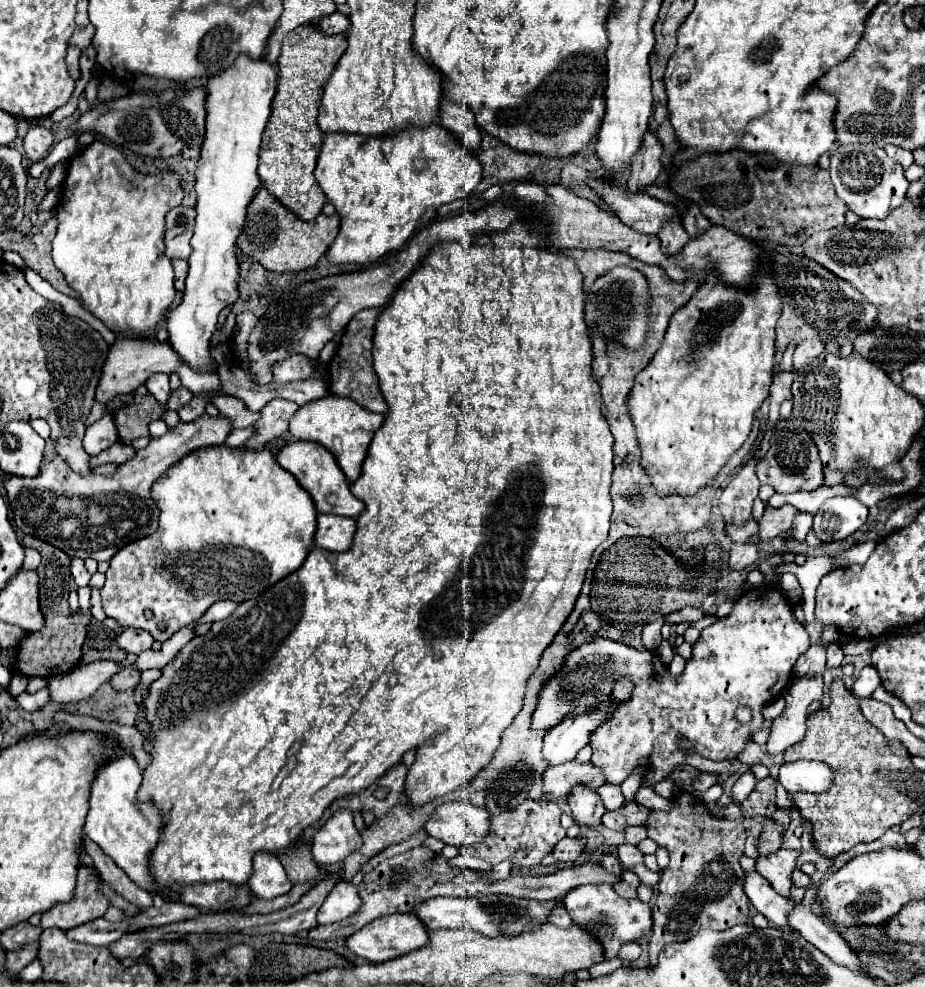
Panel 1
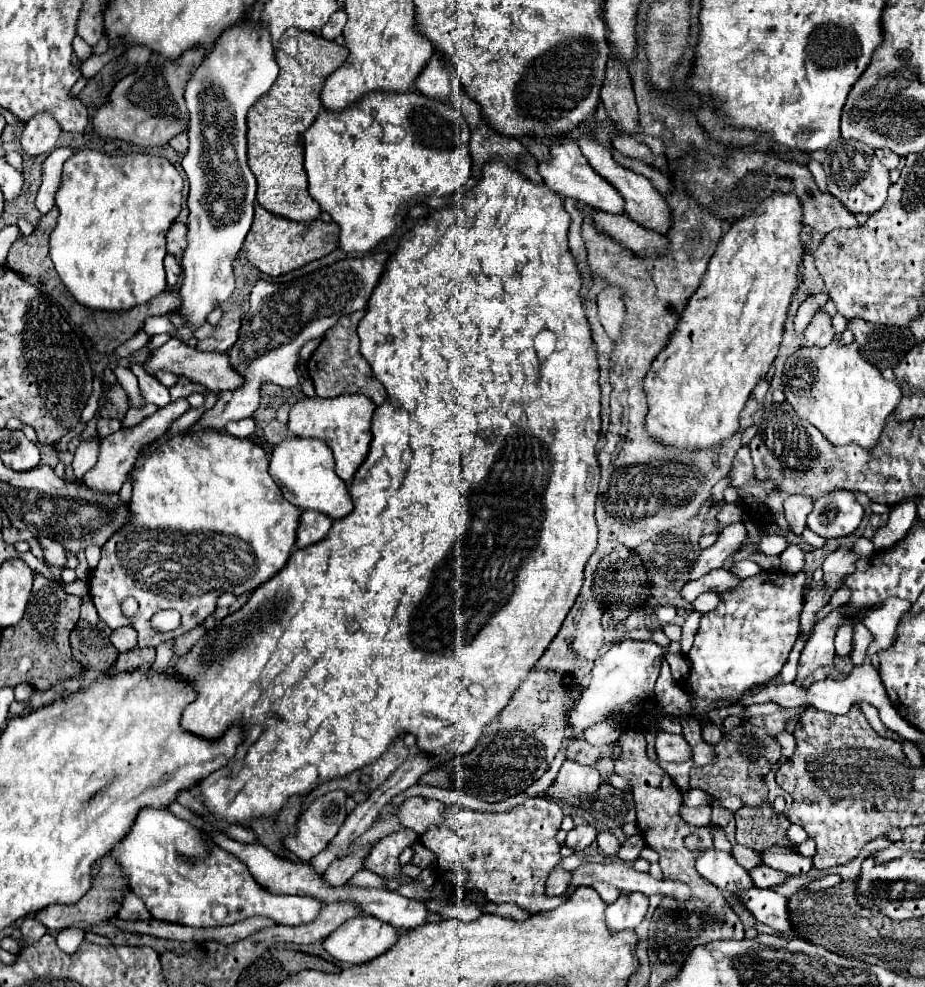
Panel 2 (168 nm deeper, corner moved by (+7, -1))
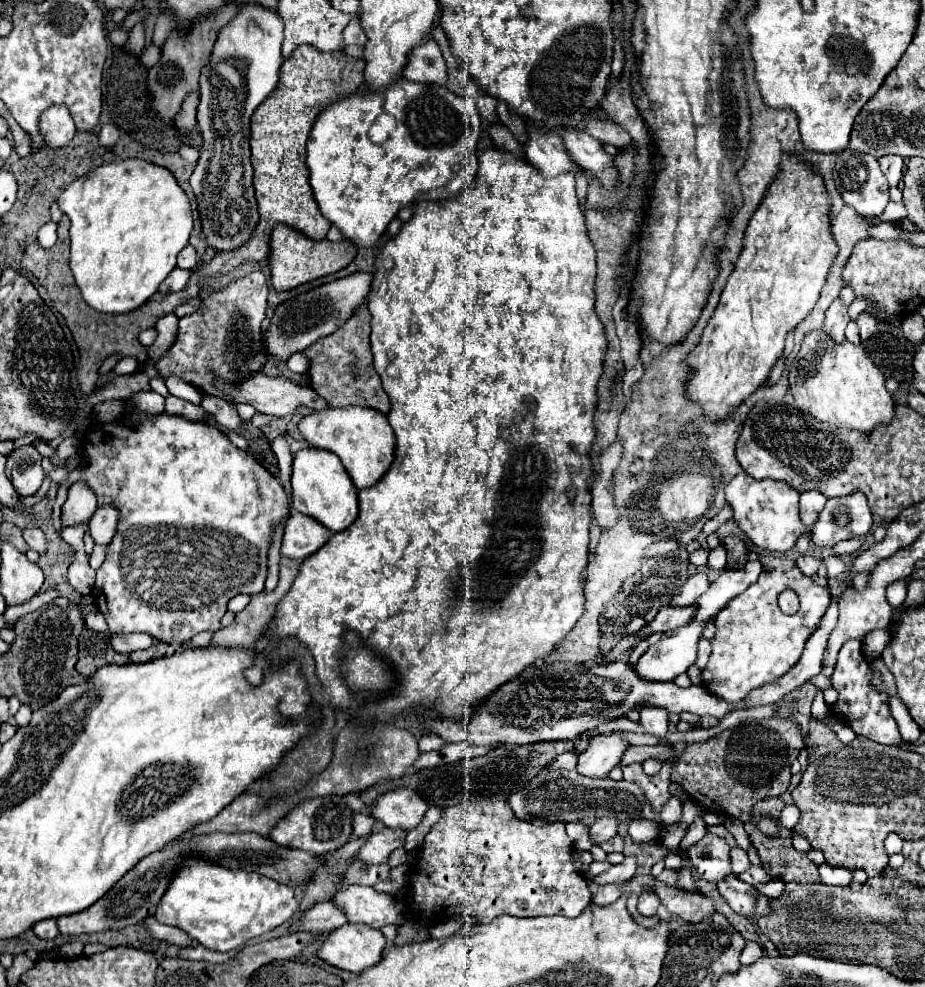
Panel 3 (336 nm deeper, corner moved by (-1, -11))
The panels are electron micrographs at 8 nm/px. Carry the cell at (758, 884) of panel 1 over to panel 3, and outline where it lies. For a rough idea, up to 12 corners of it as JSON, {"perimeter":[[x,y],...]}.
{"perimeter":[[707,833],[685,849],[697,873],[719,883],[731,875],[729,845]]}

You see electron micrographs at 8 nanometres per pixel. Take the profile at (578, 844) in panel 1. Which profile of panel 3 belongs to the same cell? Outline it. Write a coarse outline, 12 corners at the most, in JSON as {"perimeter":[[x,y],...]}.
{"perimeter":[[601,817],[591,827],[593,845],[611,841],[617,835],[619,821]]}

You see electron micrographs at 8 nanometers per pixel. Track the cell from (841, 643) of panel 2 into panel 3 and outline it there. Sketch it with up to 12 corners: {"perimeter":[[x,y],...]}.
{"perimeter":[[859,639],[841,647],[831,711],[857,735],[901,741],[889,693]]}

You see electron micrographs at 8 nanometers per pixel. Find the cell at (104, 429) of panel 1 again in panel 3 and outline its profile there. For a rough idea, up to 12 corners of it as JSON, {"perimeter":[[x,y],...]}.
{"perimeter":[[85,483],[69,489],[61,529],[87,523],[97,497]]}

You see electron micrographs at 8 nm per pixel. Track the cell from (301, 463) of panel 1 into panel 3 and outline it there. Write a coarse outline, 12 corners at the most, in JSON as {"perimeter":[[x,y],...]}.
{"perimeter":[[301,449],[293,509],[329,531],[357,519],[357,489],[339,457]]}

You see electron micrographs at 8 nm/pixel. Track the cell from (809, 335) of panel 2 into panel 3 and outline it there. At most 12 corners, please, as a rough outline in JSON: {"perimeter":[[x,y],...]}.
{"perimeter":[[841,299],[825,313],[823,329],[837,343],[845,341],[851,321]]}

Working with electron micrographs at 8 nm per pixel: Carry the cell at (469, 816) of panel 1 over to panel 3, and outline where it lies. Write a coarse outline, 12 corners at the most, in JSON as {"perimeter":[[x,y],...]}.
{"perimeter":[[409,787],[377,797],[371,815],[413,829],[429,805]]}

